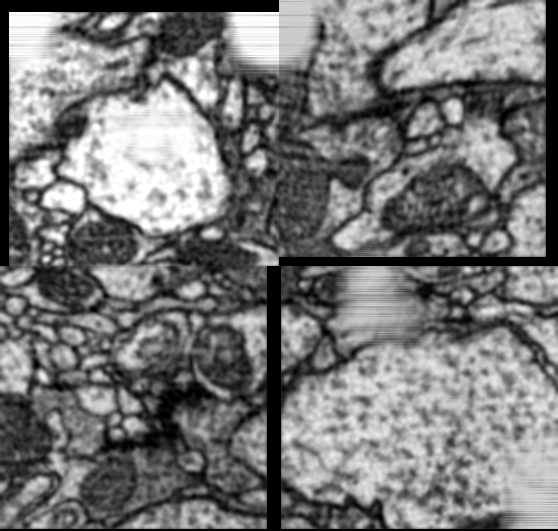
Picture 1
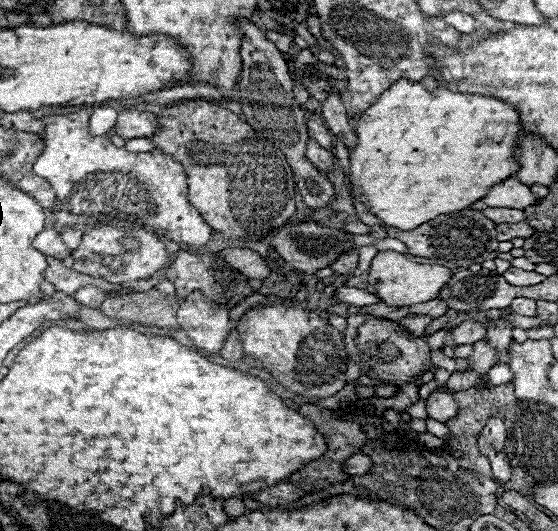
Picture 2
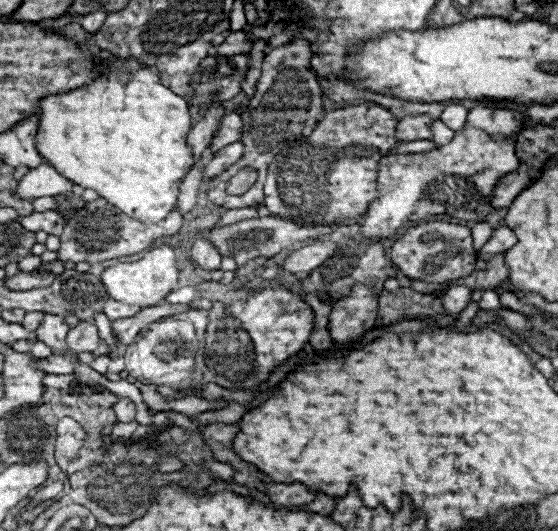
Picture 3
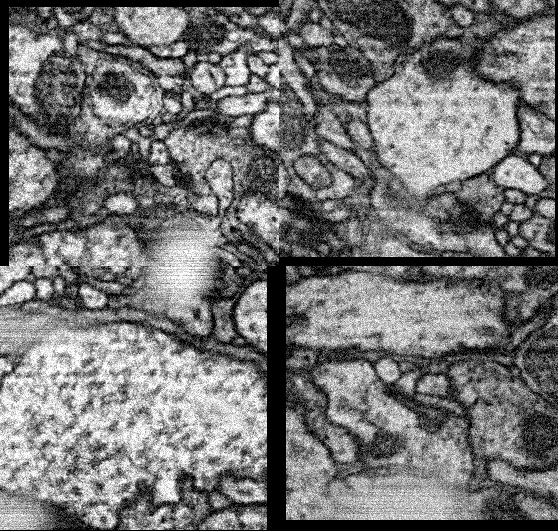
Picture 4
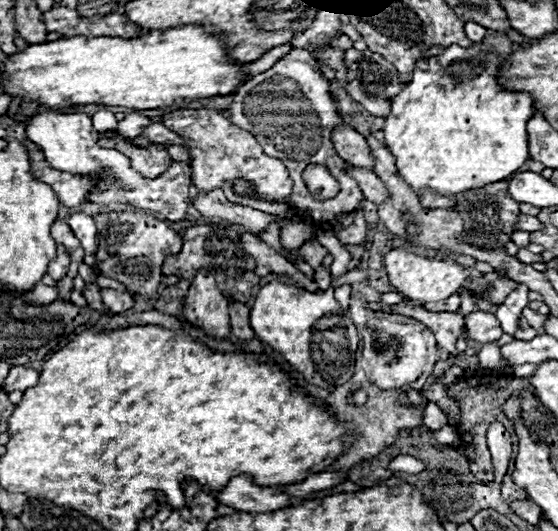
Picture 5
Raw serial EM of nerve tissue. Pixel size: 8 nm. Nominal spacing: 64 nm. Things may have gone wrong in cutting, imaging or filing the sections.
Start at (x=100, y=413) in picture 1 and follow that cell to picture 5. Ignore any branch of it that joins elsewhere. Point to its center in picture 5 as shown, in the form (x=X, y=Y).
(x=433, y=418)

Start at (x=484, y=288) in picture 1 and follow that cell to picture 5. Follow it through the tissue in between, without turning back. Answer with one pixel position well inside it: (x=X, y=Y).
(x=58, y=267)

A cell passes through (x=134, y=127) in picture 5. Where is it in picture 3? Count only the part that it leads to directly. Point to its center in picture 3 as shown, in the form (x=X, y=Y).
(x=442, y=135)

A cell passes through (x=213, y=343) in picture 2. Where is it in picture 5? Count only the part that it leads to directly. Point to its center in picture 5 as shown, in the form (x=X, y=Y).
(x=203, y=305)

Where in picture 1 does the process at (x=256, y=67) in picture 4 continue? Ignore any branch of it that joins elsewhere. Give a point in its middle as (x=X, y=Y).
(x=14, y=306)

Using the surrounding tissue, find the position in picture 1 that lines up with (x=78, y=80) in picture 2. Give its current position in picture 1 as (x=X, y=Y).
(x=470, y=55)

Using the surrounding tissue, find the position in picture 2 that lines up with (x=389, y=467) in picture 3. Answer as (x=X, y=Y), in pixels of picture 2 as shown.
(x=170, y=464)

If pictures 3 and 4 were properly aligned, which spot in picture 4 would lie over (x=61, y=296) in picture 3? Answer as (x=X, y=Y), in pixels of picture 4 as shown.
(x=226, y=37)

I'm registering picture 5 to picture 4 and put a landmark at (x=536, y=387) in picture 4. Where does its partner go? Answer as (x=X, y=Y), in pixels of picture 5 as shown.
(x=256, y=128)

